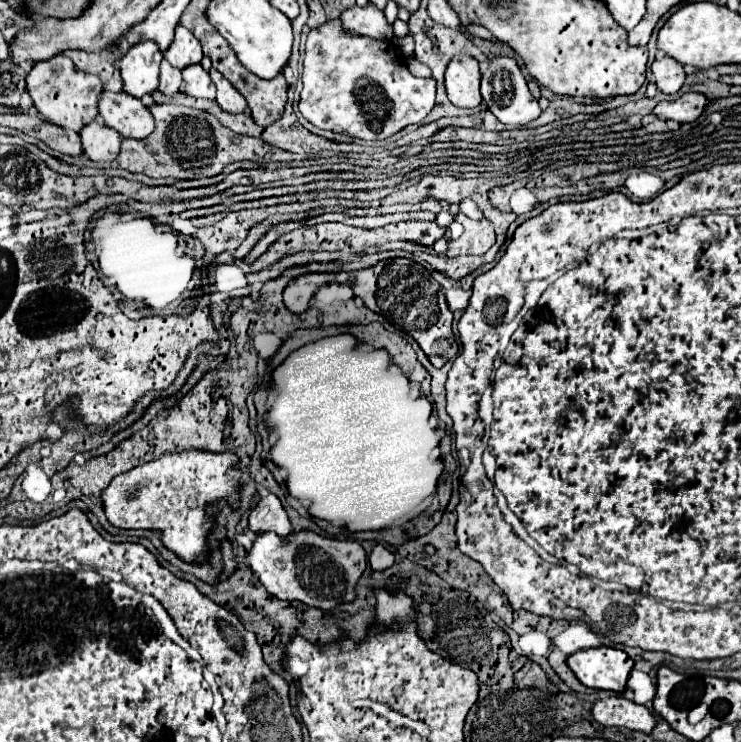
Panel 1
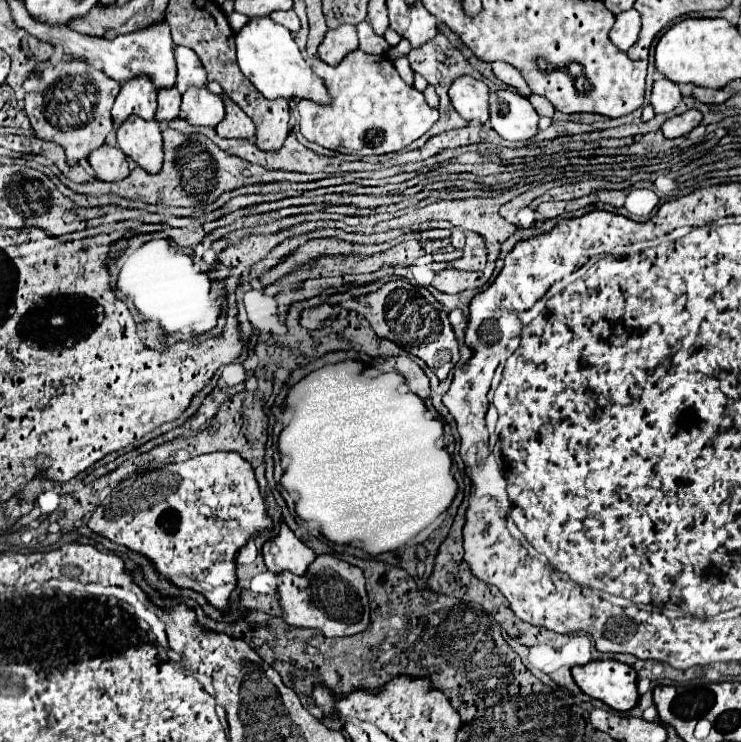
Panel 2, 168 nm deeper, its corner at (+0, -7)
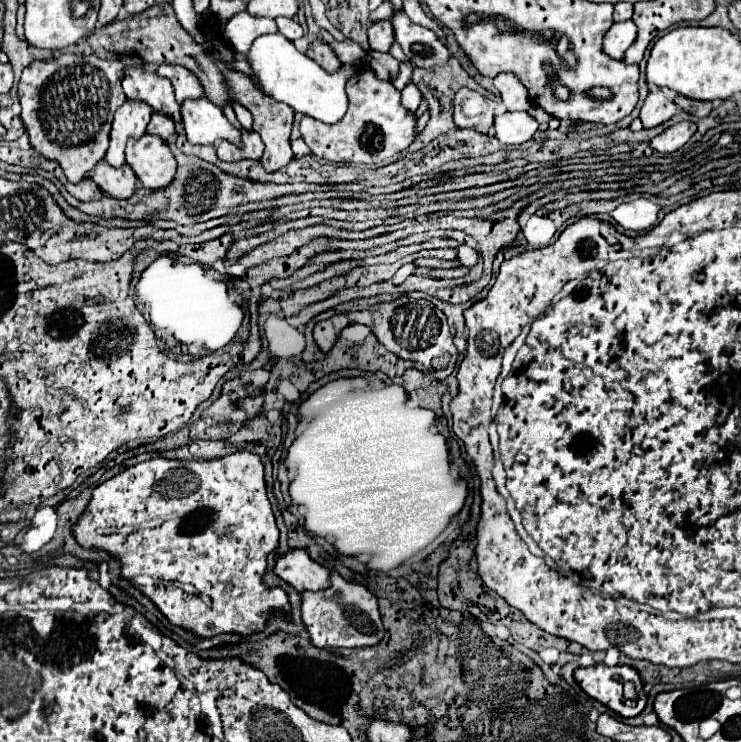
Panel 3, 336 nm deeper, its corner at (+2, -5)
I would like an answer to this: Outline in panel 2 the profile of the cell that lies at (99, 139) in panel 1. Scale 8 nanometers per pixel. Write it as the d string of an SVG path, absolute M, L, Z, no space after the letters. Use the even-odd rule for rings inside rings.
M106 143L90 151L88 161L96 177L102 181L118 181L130 173L130 161L126 161L126 155L122 155L118 147L110 147Z

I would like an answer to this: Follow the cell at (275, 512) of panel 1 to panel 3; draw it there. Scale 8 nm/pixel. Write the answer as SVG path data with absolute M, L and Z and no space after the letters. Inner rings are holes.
M302 549L288 551L288 555L276 559L274 573L290 583L298 593L328 589L330 571L314 563Z

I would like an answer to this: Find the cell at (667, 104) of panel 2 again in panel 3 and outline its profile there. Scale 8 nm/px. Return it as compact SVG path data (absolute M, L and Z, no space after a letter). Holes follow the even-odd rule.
M650 91L640 109L640 121L642 121L644 129L652 129L652 127L658 127L660 123L668 121L670 117L674 117L676 111L678 111L678 107L672 101L668 101L662 91Z

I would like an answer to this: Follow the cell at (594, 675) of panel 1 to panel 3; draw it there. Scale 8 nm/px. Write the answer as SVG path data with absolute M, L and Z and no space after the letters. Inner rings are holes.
M604 663L592 665L592 667L578 667L574 671L574 677L578 685L596 701L618 713L620 717L636 717L642 713L646 707L646 693L644 693L644 683L638 675L636 669L626 667L626 665L616 665L608 667ZM626 681L632 681L638 689L638 699L636 701L624 701L622 699L622 687Z

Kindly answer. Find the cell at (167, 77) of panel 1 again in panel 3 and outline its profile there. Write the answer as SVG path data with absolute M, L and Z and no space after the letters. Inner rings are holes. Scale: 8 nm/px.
M152 113L152 119L150 119L150 125L146 129L146 133L152 133L152 135L158 135L162 141L168 141L170 135L174 135L174 121L162 113Z

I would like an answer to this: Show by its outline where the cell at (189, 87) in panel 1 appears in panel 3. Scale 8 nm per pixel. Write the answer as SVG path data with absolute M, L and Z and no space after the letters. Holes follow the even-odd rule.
M206 97L182 103L182 123L192 145L216 145L226 139L242 147L240 131L224 117L222 109L212 105Z

